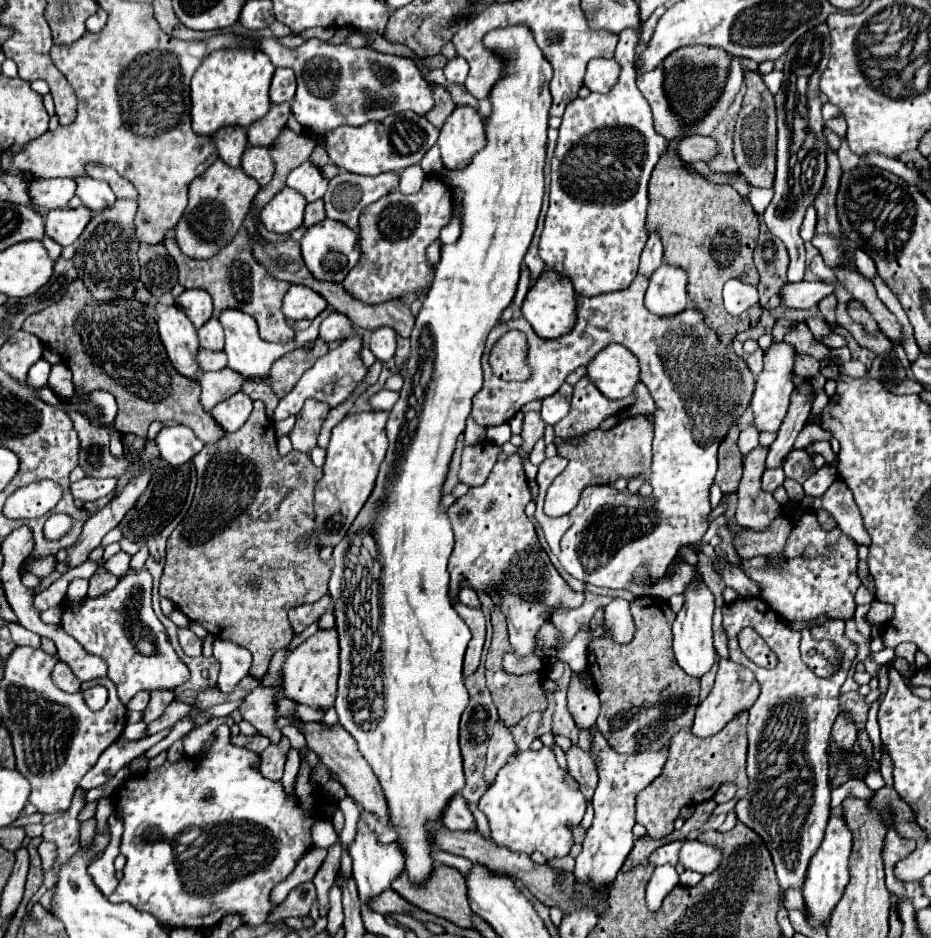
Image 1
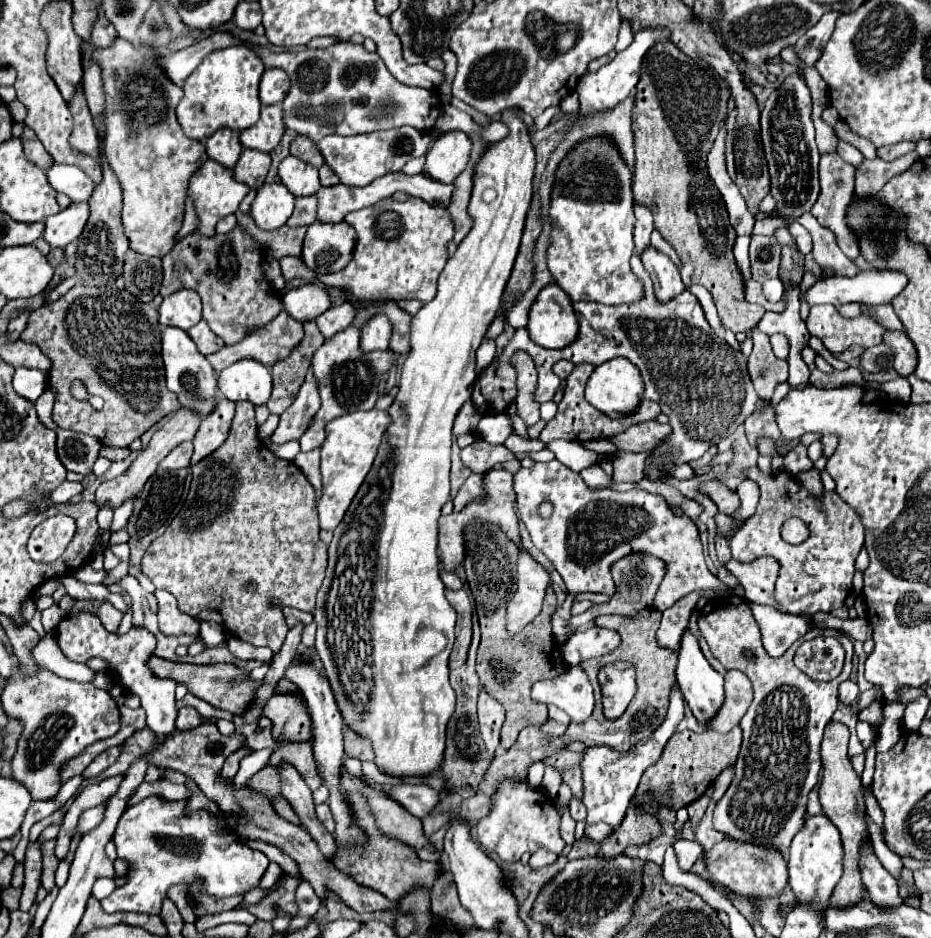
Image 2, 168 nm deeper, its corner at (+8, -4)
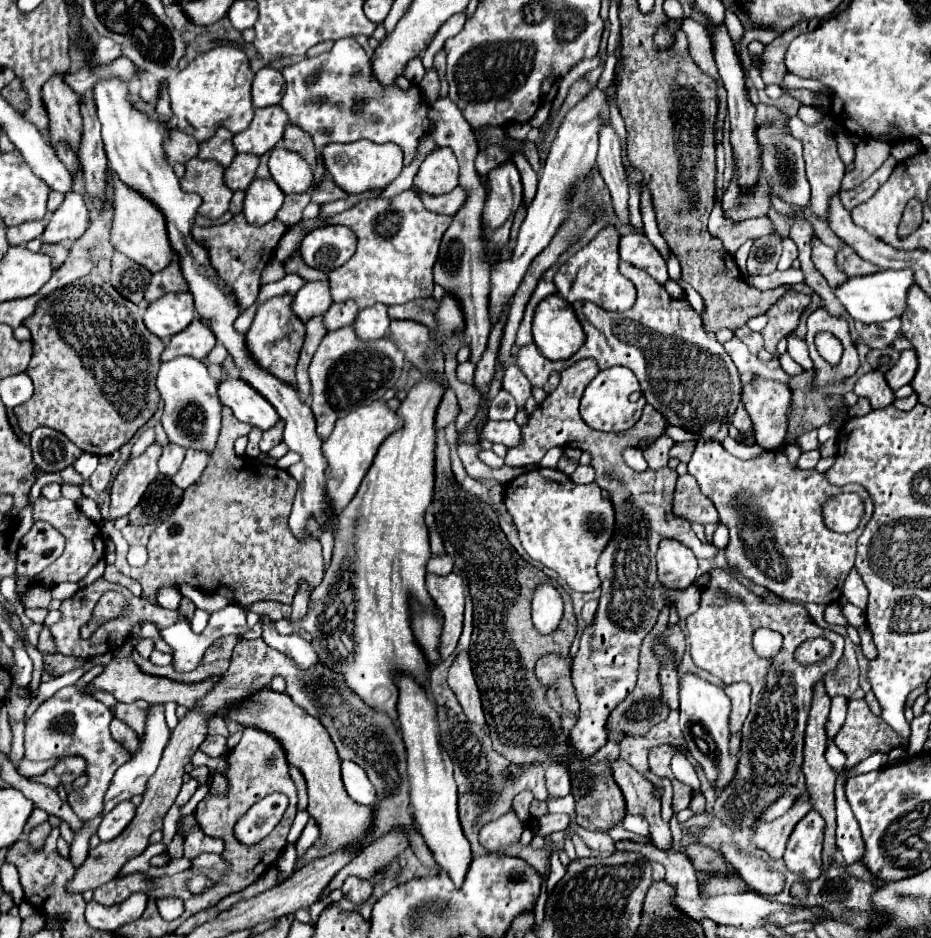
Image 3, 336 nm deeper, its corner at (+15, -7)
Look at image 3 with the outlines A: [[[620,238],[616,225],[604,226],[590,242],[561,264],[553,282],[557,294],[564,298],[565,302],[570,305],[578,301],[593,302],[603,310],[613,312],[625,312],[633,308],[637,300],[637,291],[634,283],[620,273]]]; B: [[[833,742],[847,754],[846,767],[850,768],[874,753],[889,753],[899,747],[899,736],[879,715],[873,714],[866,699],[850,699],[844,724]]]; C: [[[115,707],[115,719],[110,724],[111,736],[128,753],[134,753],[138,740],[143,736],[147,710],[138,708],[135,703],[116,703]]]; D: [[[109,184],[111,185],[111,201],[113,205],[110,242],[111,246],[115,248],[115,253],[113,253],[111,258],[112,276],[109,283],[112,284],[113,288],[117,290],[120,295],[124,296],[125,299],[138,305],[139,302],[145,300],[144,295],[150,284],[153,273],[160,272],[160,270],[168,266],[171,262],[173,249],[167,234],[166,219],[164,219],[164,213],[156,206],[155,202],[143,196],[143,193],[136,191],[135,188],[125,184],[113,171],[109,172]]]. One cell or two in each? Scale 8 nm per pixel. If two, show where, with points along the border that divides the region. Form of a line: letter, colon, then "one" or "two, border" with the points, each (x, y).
A: one
B: one
C: two, border (115, 719), (123, 721), (139, 737)
D: two, border (115, 251), (117, 250), (144, 265), (152, 273)

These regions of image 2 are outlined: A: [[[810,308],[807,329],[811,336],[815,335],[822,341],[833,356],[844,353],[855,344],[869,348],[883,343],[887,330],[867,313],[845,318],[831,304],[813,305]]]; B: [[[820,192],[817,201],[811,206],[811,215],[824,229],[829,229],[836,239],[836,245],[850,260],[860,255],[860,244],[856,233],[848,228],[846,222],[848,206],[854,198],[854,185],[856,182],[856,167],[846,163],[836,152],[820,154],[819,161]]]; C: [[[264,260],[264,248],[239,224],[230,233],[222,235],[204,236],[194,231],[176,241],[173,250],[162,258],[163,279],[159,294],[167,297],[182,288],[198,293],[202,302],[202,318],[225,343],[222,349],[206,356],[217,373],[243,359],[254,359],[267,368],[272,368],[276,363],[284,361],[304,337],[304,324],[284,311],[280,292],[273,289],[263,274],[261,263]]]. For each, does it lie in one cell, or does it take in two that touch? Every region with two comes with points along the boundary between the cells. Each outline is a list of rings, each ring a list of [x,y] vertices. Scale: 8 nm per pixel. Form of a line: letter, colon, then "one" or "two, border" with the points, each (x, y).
A: one
B: one
C: two, border (283, 309), (269, 322), (245, 338), (225, 345)

